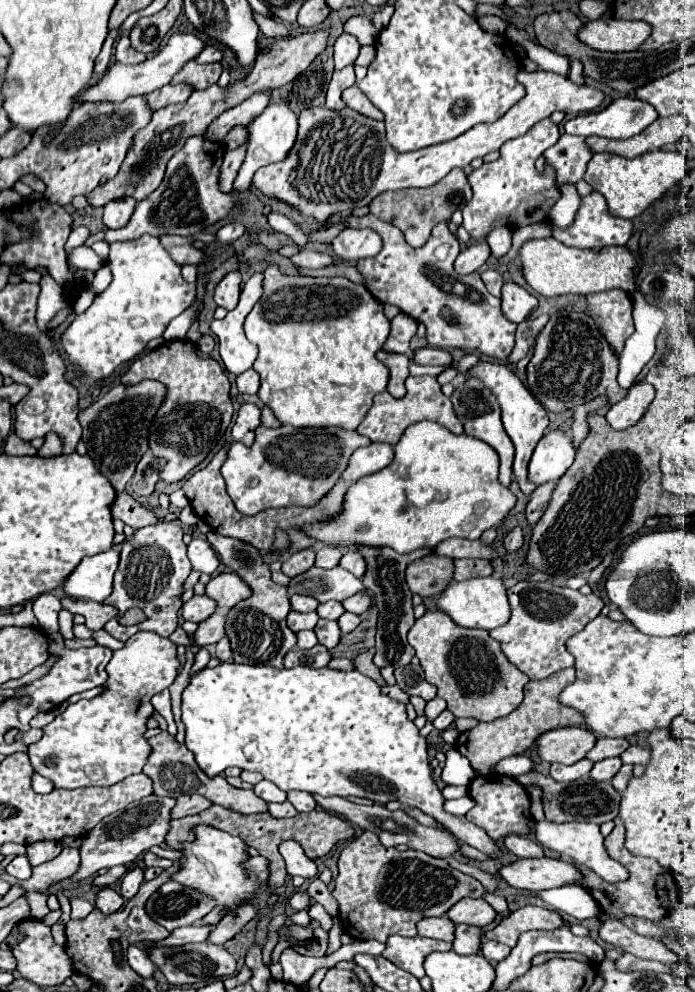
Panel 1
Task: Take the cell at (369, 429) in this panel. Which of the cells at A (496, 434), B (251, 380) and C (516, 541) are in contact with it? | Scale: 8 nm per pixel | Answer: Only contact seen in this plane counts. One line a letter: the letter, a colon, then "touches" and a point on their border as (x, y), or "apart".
A: touches (457, 415)
B: apart
C: apart

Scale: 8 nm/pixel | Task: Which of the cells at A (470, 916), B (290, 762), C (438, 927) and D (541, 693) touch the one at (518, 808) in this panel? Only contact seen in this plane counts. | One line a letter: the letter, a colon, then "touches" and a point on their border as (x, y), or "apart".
A: apart
B: touches (479, 827)
C: apart
D: touches (485, 775)

